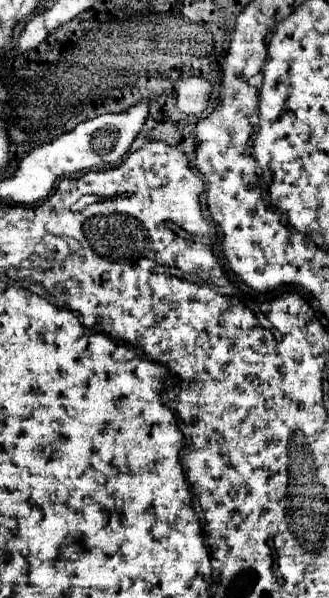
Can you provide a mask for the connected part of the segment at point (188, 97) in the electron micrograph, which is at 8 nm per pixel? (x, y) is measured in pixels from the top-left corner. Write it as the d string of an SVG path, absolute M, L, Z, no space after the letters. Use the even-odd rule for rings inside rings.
M190 77L178 81L176 85L177 106L185 114L198 114L204 111L212 97L212 83L204 77Z

